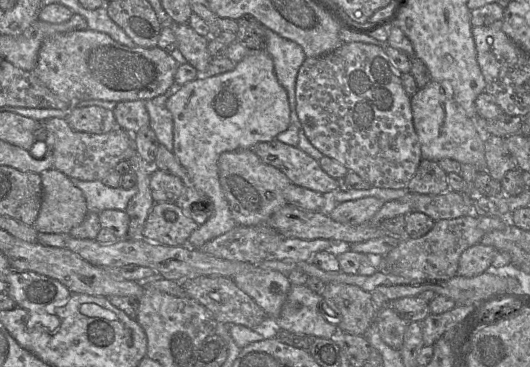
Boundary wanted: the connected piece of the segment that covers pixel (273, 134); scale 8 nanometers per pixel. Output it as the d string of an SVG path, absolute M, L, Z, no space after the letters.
M249 51L232 71L216 76L199 76L184 86L174 87L174 94L166 102L173 117L173 154L184 167L189 184L207 195L214 205L211 217L189 237L188 246L200 249L205 243L232 230L237 224L219 181L218 159L224 152L251 149L256 144L276 139L291 124L288 94L279 83L271 56L267 51Z

